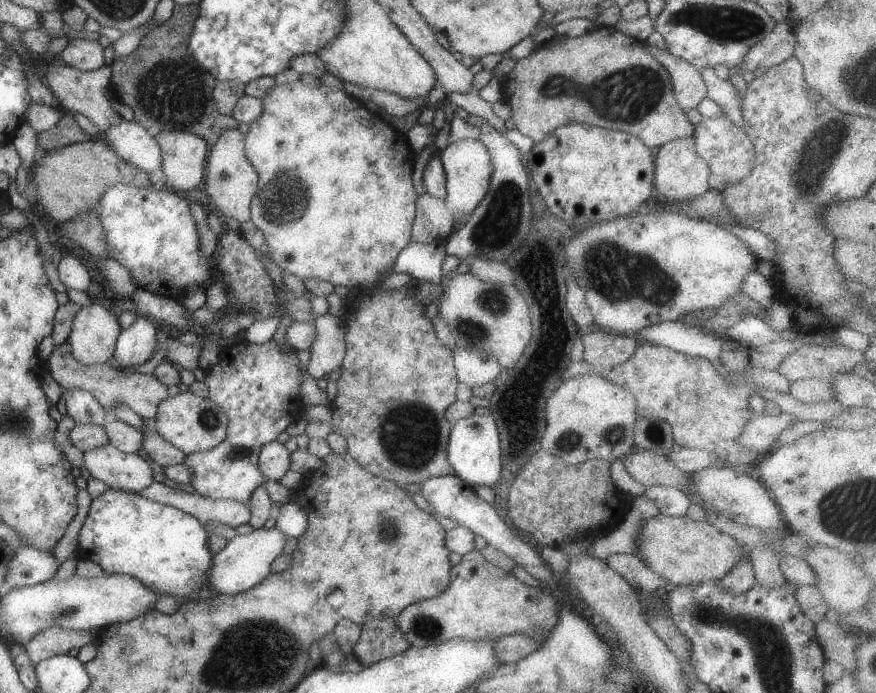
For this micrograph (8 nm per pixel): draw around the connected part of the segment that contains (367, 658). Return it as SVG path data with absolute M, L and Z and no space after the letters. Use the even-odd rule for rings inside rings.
M373 619L360 625L360 635L352 651L354 657L368 667L403 652L409 646L394 619Z

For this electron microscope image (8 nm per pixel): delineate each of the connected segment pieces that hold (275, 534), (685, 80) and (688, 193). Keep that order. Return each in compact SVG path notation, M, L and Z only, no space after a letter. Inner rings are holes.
M261 527L253 529L247 535L235 535L217 554L212 556L212 564L209 567L208 579L206 580L209 583L207 588L210 588L212 593L218 596L234 597L263 581L270 573L271 561L281 554L286 538L275 527L270 529Z
M645 40L647 51L665 67L672 82L672 91L677 104L684 112L696 106L706 97L706 86L700 72L686 60L673 56L665 49L649 45Z
M693 135L667 141L654 150L654 186L665 199L686 201L699 196L708 188L708 164L696 153Z

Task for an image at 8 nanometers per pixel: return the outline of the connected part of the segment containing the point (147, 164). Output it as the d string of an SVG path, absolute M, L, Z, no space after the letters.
M119 121L104 130L102 138L120 159L147 174L160 169L161 151L154 137L133 121Z

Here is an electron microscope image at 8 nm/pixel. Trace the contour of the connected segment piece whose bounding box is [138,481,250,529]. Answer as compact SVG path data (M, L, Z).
M153 481L138 492L147 500L179 509L194 516L203 526L205 523L219 523L232 529L248 522L250 512L247 504L233 499L205 500L197 494L187 493Z

